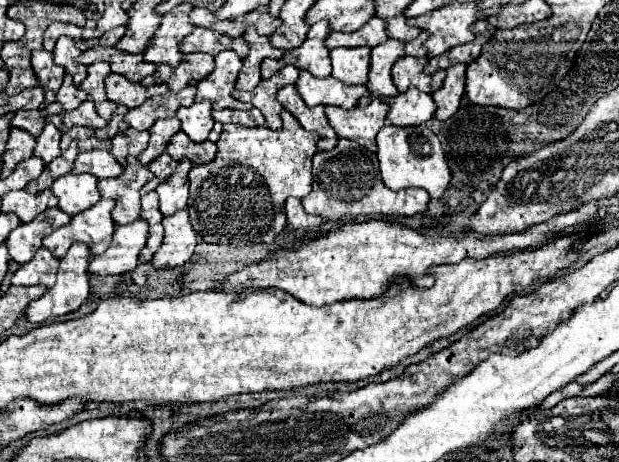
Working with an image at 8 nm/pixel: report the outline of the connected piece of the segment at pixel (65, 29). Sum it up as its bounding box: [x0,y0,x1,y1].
[44,22,104,52]

